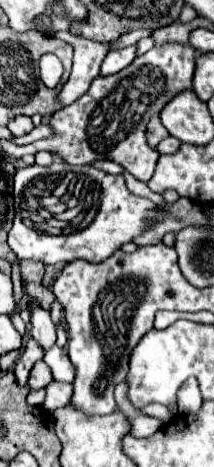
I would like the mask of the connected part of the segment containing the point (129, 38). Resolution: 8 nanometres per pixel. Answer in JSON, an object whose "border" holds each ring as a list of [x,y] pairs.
{"border":[[[133,30],[133,32],[127,32],[123,34],[119,40],[115,40],[115,48],[123,48],[123,46],[131,46],[131,44],[137,44],[141,38],[149,36],[151,30]]]}

